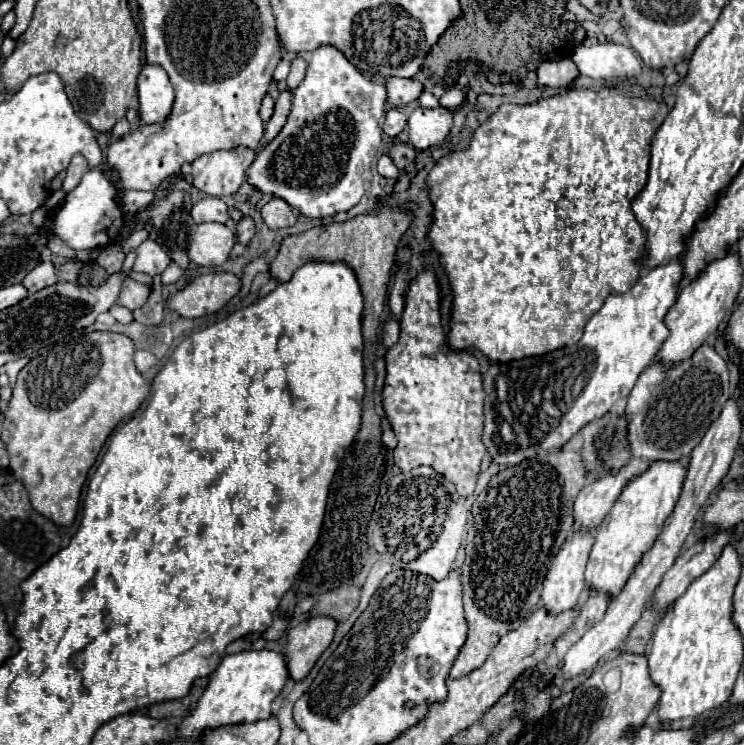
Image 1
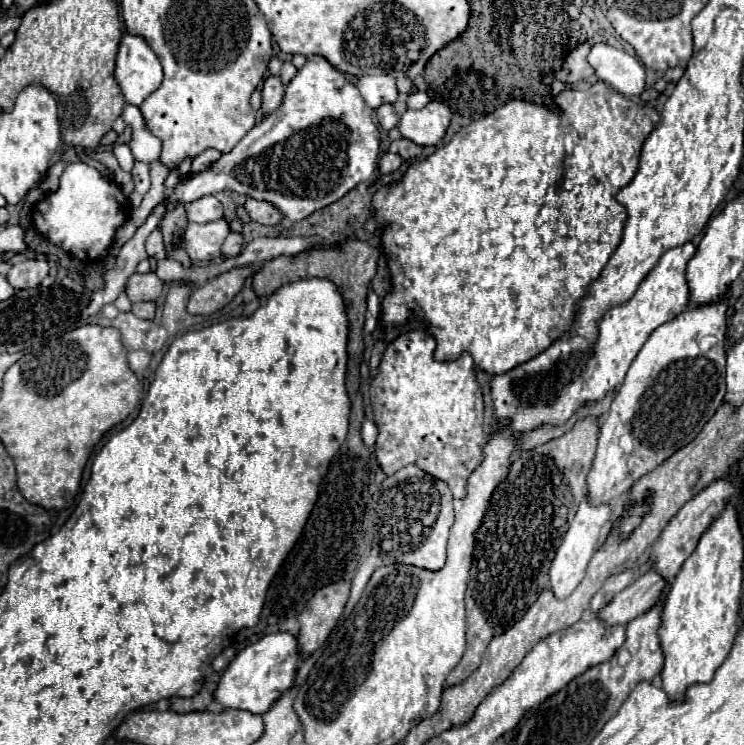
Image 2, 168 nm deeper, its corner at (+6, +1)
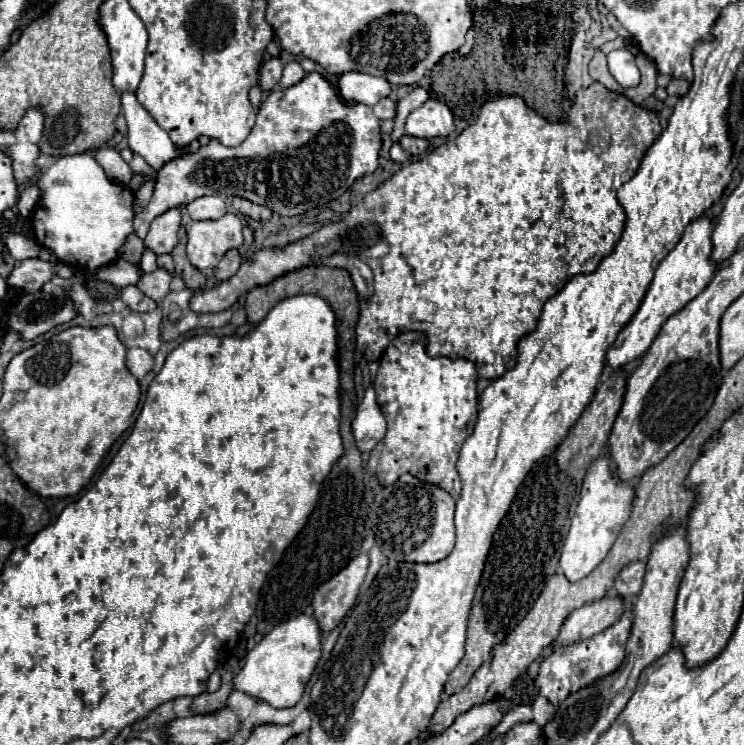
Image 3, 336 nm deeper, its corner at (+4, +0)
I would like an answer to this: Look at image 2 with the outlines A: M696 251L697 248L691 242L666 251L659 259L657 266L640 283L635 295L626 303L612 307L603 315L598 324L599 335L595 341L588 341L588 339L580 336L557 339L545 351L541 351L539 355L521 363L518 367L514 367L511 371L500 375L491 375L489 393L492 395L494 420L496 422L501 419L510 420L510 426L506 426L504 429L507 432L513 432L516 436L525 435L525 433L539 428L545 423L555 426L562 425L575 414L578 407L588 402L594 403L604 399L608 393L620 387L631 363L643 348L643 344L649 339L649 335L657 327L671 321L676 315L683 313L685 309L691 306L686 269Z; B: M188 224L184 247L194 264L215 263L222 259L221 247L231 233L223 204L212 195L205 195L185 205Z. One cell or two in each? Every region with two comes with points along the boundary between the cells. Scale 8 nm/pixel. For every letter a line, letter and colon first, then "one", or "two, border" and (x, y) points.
A: one
B: two, border (224, 217), (203, 223), (188, 222)

